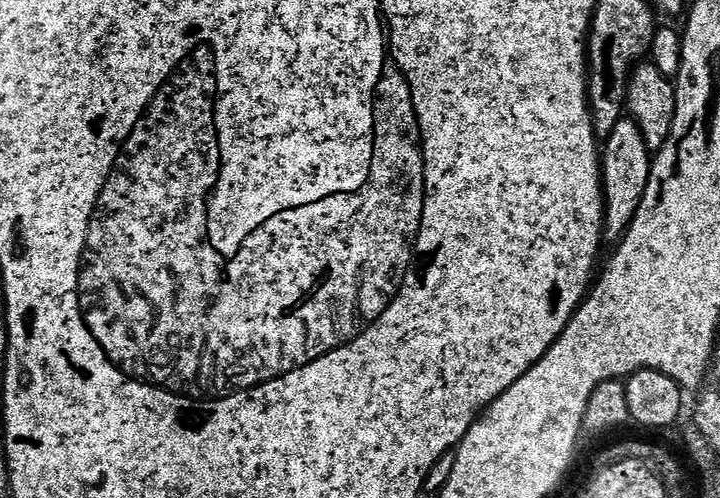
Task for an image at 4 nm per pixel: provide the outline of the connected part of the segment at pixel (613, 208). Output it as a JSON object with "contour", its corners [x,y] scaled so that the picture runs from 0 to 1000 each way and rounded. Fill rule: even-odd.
{"contour":[[[864,237],[847,269],[838,275],[833,317],[833,365],[839,380],[839,470],[840,484],[856,486],[878,450],[881,430],[897,390],[908,313],[892,277],[889,255],[876,237]]]}

